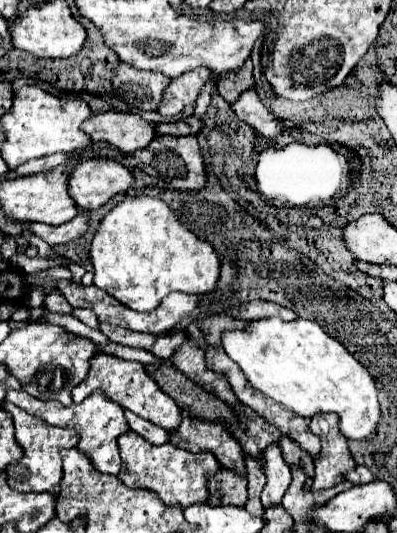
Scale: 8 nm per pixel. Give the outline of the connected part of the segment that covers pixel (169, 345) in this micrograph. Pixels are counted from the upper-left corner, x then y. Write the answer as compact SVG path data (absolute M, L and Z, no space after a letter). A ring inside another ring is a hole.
M183 331L158 336L156 342L149 351L159 358L170 359L175 350L183 343L185 338L186 334Z

